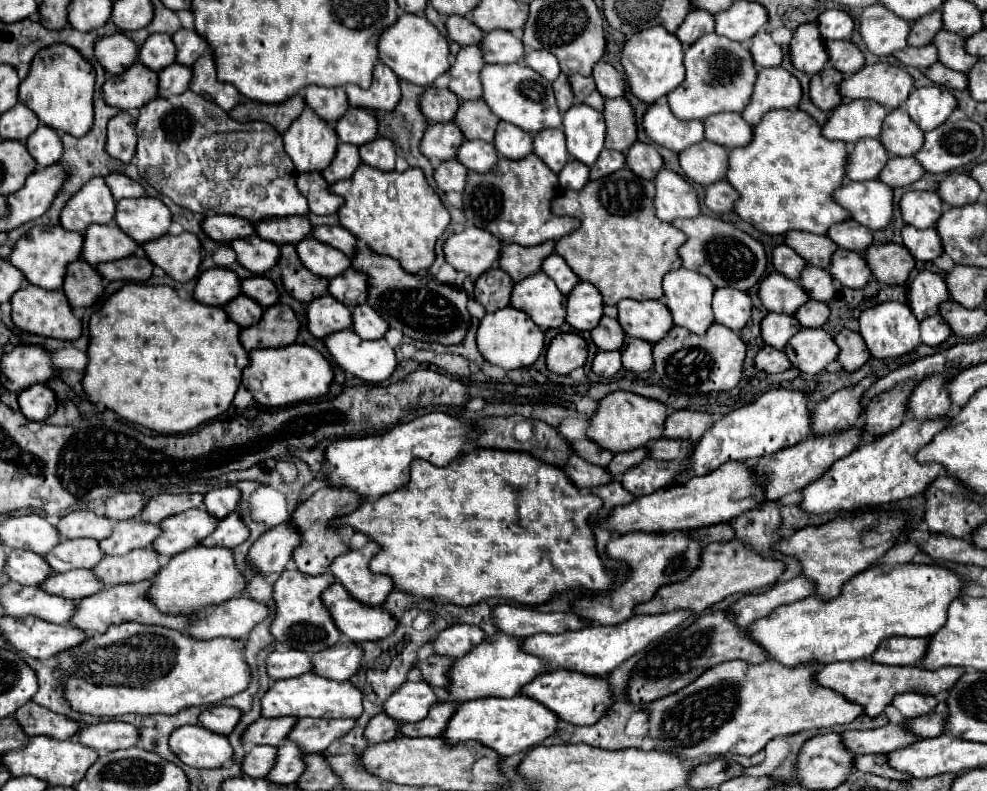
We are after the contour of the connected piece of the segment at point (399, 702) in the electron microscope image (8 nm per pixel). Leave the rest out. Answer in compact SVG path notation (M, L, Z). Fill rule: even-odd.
M406 681L384 703L384 713L400 721L422 721L436 701L438 697L426 681L420 683Z

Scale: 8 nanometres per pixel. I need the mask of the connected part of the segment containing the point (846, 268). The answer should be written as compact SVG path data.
M838 249L832 255L828 271L834 279L850 289L860 289L870 281L870 269L866 267L866 261L858 253L848 249Z

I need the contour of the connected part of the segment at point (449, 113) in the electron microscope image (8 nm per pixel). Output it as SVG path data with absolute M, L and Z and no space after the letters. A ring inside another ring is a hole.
M428 87L420 99L422 115L426 115L426 119L430 123L452 121L458 111L458 105L460 105L460 101L452 91L436 89L436 87Z

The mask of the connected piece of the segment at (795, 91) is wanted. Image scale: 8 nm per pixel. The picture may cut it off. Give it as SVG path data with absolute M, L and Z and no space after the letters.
M782 67L758 69L758 79L754 83L754 95L750 103L740 113L750 125L756 125L764 113L772 109L796 107L802 97L802 89L796 77L792 77Z

